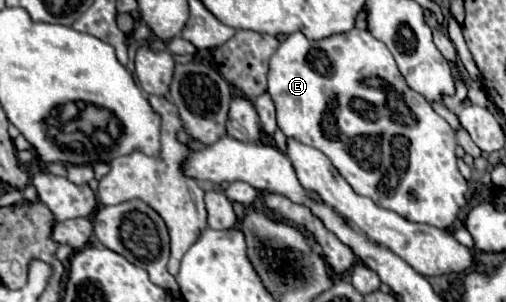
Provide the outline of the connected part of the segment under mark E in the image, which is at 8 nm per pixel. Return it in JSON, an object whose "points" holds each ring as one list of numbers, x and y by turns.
{"points":[[350,30,350,32,344,32,344,34,334,34,330,38,324,38,324,40,318,40,318,42,312,42,308,40,302,32,294,32,290,34,280,46,278,50,272,54,270,58,270,70,268,70,268,94,272,96,272,102,276,106,276,116,278,116,278,128,288,136,288,138,296,138,298,142,304,142,320,152,324,152,332,166,336,166,336,170,340,172,340,176,352,186,352,190,360,196,370,196,380,208,386,208,386,210,392,210,396,214,400,214,402,218,408,218,410,222,422,222,422,224,432,224,432,226,438,226,438,228,450,228,454,224,454,220,458,218,458,212,468,204,466,202,466,192,468,192,468,182,464,180,464,176,460,174,458,170,458,164,456,164,456,134,454,130,450,128,450,124,438,116,434,112,434,108,426,102,424,96,416,94,414,90,410,90,402,78,402,74,398,72,398,66,390,54,390,50,380,42,376,40,368,30]]}

